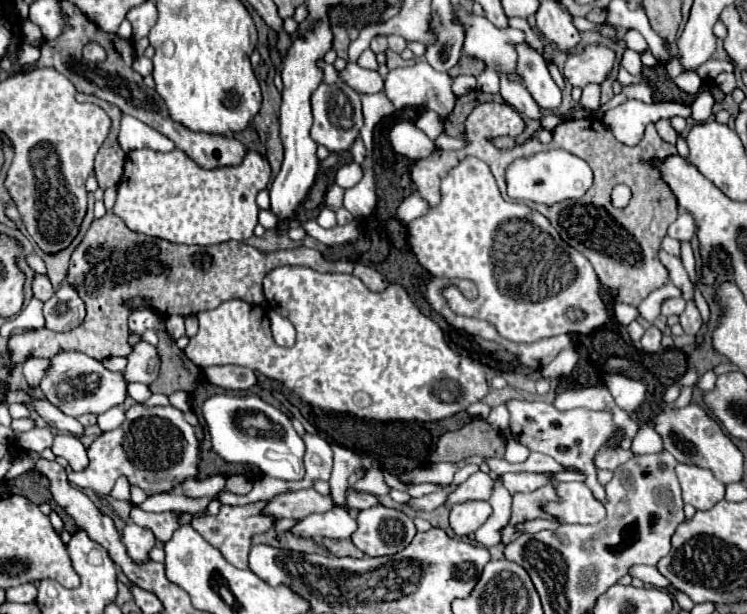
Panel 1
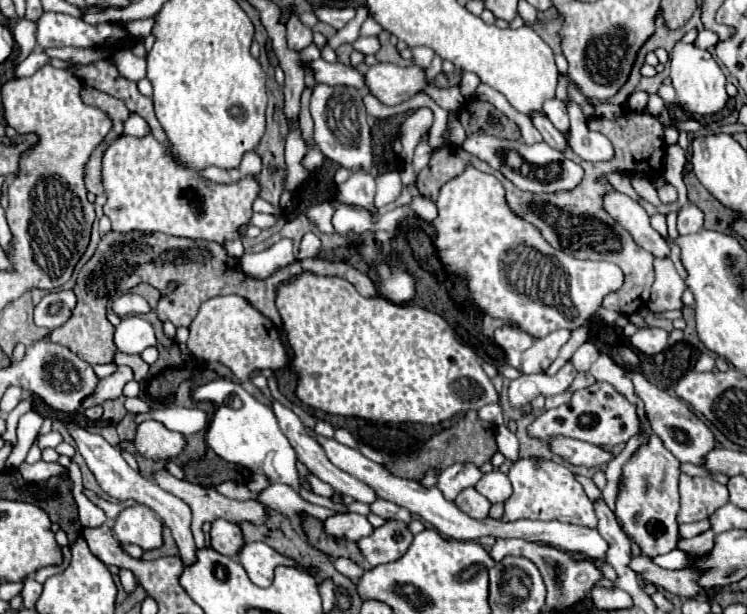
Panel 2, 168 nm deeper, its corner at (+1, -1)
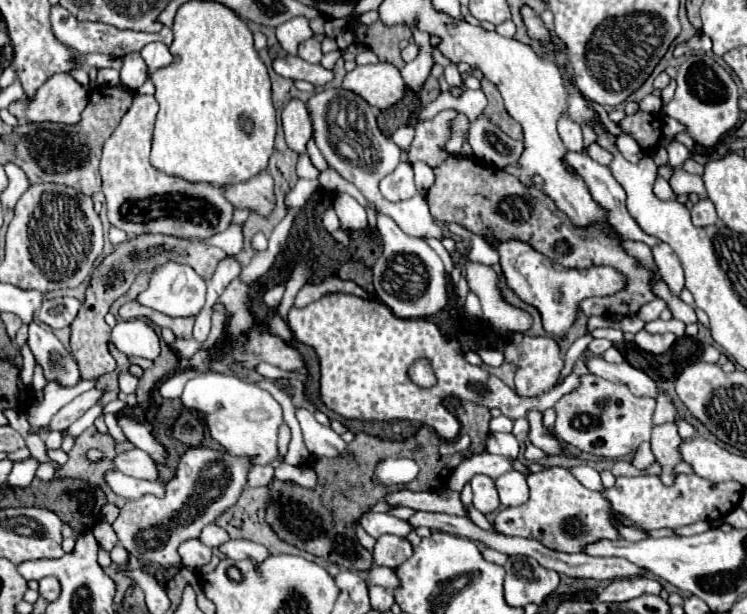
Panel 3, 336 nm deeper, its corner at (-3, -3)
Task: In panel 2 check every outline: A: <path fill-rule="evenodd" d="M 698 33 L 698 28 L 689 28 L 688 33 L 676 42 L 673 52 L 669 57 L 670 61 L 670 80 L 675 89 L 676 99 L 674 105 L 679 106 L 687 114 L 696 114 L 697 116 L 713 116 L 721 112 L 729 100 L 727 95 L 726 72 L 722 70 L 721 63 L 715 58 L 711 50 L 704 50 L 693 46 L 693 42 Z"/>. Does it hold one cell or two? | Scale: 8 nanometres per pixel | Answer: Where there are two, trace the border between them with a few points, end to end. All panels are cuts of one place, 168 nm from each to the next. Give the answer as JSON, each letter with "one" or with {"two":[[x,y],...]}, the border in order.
{"A":"one"}

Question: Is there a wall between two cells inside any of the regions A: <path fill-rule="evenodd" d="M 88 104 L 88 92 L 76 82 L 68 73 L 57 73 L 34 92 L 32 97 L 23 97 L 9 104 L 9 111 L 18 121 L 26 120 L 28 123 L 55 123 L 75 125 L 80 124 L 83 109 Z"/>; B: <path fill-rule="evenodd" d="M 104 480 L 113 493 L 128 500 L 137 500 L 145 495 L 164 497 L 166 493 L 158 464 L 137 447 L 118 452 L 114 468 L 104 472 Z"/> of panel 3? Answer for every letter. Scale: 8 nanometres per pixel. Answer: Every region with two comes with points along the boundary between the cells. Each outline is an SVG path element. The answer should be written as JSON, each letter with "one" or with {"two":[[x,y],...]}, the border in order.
{"A":"one","B":{"two":[[114,467],[127,475],[161,483]]}}

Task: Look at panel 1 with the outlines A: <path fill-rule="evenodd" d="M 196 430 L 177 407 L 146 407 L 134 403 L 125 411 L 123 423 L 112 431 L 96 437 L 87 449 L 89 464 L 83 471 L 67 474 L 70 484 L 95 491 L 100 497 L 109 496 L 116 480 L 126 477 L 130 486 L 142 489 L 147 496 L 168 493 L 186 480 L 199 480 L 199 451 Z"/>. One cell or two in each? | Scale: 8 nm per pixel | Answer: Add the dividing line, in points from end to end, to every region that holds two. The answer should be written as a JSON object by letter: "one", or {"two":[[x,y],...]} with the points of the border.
{"A":"one"}

